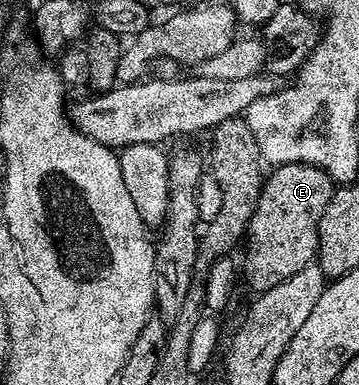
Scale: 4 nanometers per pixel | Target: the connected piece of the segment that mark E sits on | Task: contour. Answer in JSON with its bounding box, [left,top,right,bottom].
[244,162,336,292]

